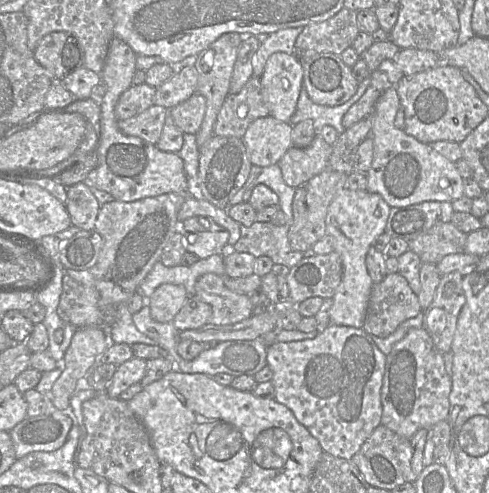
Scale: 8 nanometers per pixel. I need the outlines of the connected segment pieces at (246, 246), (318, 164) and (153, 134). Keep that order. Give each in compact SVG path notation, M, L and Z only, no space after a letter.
M255 221L250 227L240 226L239 240L228 250L250 253L255 258L266 256L274 264L295 266L305 253L292 249L288 239L289 225L276 226L271 222Z
M319 133L307 147L291 146L278 162L284 181L293 188L303 185L328 166L331 154L332 146Z
M154 104L134 117L118 120L118 128L125 135L139 137L155 145L160 139L169 110Z

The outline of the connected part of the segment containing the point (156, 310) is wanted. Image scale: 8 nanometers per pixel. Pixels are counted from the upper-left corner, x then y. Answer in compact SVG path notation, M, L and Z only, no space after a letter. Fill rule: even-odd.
M161 284L146 300L150 315L156 322L172 322L188 299L185 287L176 284Z

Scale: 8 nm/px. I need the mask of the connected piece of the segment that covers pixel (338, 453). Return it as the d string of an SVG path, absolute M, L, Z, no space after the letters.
M329 325L324 330L319 331L312 339L300 341L277 342L274 341L267 345L267 365L273 372L272 384L274 386L274 399L289 408L296 419L314 436L320 443L324 452L336 457L351 460L352 457L360 450L363 443L372 434L374 429L381 424L383 407L381 402L381 389L386 365L385 355L375 344L372 336L363 328L356 328L341 325Z

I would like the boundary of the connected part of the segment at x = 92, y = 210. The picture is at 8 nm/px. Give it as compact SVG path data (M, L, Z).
M83 182L66 188L67 201L65 207L72 225L80 230L95 230L95 222L100 209L96 197Z

